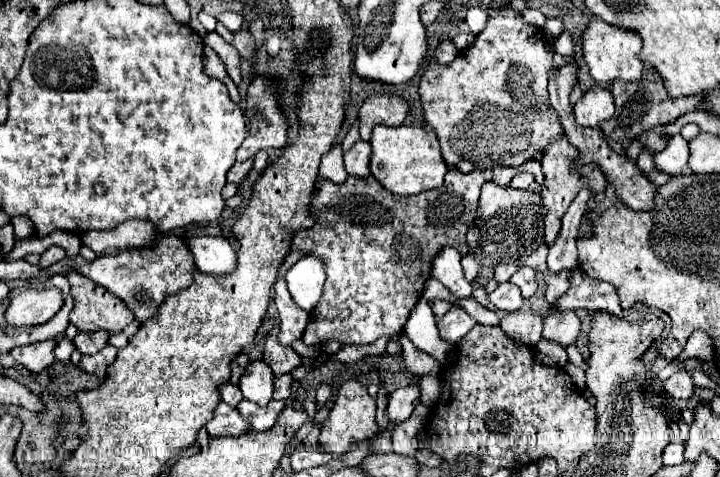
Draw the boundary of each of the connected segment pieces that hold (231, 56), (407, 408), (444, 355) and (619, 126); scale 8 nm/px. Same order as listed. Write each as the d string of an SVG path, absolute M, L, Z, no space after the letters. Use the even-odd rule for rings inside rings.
M212 32L212 34L208 34L208 36L206 36L206 46L210 46L210 48L218 54L218 58L224 62L226 72L228 72L228 76L234 80L234 84L236 84L236 82L240 82L240 80L242 80L240 66L238 66L240 56L238 56L236 48L234 48L234 46L230 46L230 44L226 44L226 42L216 34L216 32Z
M406 386L406 388L394 390L390 394L390 402L388 402L388 408L386 408L390 422L394 422L394 424L404 422L414 412L414 406L416 406L418 400L420 400L420 388Z
M423 297L418 300L414 312L410 314L410 320L408 320L404 332L406 332L406 336L412 340L412 344L416 348L420 348L422 352L436 358L440 362L440 366L450 364L450 356L454 354L454 346L446 344L438 336L436 318L434 318L434 314L430 310L430 304Z
M644 68L642 78L636 82L622 82L622 80L612 82L612 94L616 100L616 114L610 120L604 120L598 126L598 130L604 134L606 140L614 140L614 142L628 142L646 130L670 124L682 114L698 108L702 102L700 98L694 98L694 96L690 98L682 96L682 98L672 100L662 84L662 78L654 72L654 68Z

